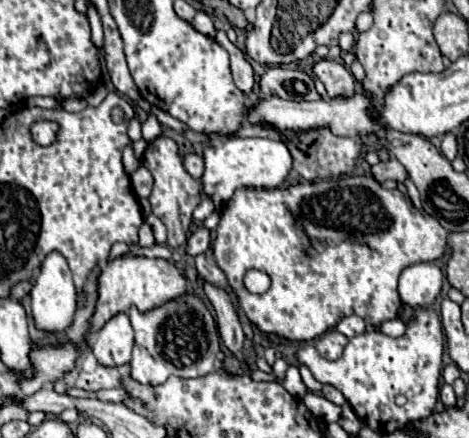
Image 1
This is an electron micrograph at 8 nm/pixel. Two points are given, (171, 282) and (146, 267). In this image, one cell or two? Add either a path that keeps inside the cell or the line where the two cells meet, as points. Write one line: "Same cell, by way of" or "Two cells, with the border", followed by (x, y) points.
Same cell, by way of (160, 277)

